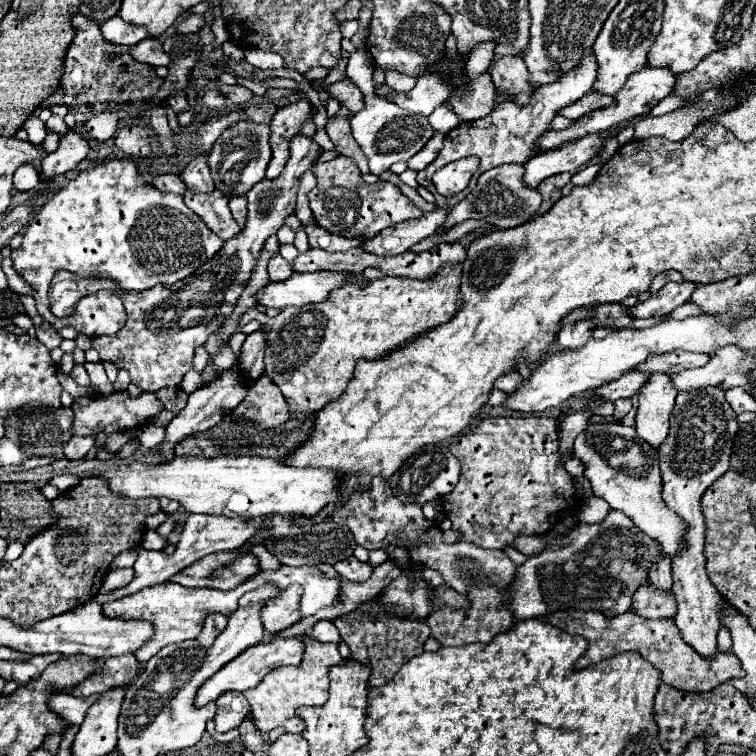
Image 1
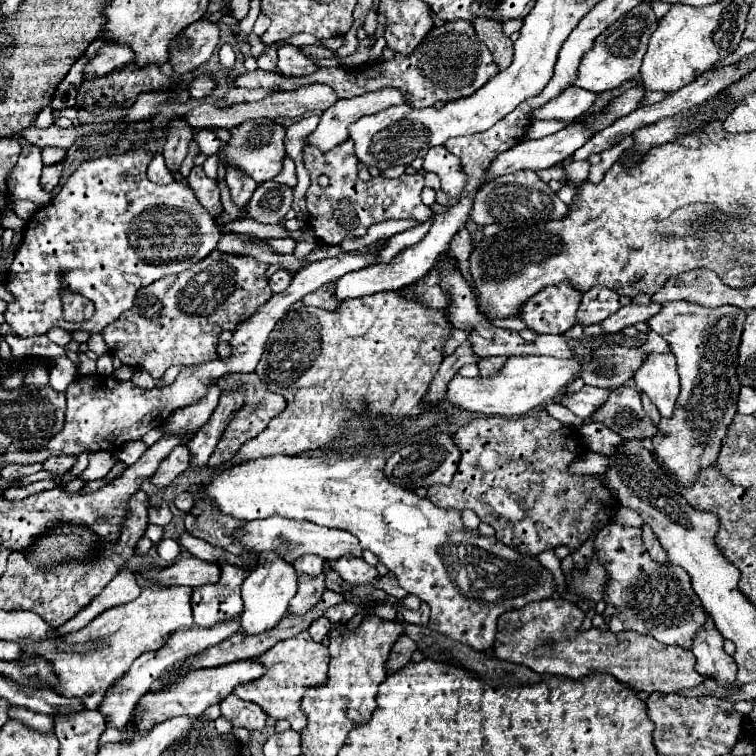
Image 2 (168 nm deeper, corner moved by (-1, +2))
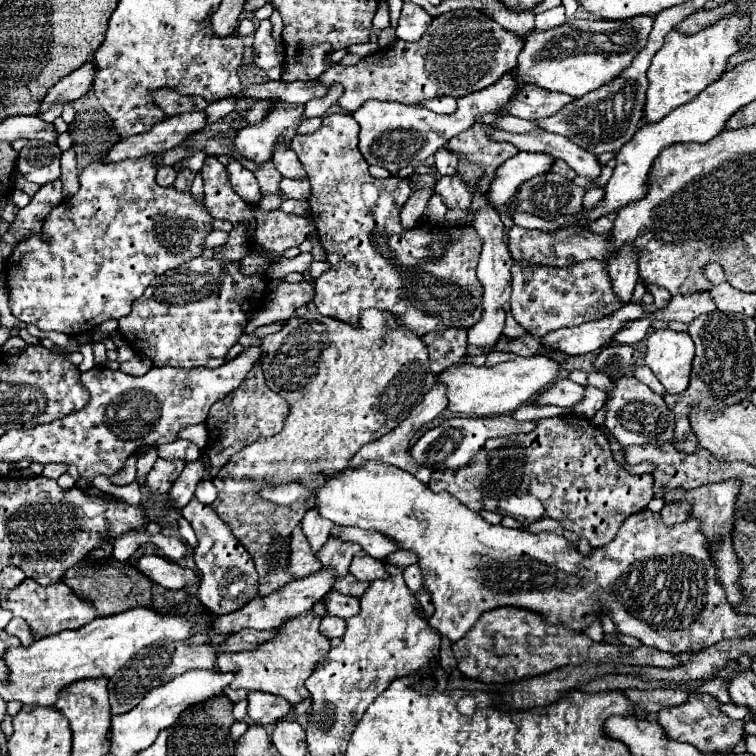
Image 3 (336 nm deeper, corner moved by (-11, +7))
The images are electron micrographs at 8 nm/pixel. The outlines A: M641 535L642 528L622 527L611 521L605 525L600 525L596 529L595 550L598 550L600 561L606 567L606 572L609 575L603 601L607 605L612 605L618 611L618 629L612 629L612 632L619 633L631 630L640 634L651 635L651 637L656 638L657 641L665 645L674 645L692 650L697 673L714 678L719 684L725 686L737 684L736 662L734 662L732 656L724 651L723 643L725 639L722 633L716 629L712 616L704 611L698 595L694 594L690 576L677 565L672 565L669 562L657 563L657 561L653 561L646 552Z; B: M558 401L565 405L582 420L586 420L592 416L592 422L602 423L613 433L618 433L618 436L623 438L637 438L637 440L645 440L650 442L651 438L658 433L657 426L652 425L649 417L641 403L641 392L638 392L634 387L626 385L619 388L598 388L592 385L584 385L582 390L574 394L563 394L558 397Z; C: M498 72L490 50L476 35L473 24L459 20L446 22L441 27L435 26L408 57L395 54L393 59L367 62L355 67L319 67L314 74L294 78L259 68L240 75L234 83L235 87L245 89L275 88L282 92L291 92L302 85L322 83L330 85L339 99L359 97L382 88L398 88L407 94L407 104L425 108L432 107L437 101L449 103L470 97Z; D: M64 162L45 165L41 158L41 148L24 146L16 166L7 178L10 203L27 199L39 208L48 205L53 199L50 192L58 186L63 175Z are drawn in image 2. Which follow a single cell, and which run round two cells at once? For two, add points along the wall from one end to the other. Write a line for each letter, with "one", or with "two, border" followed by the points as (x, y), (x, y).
A: two, border (707, 614), (704, 622), (692, 637), (691, 649)
B: two, border (615, 388), (605, 402), (596, 408), (591, 415)
C: one
D: two, border (45, 165), (41, 169), (39, 184), (49, 192)

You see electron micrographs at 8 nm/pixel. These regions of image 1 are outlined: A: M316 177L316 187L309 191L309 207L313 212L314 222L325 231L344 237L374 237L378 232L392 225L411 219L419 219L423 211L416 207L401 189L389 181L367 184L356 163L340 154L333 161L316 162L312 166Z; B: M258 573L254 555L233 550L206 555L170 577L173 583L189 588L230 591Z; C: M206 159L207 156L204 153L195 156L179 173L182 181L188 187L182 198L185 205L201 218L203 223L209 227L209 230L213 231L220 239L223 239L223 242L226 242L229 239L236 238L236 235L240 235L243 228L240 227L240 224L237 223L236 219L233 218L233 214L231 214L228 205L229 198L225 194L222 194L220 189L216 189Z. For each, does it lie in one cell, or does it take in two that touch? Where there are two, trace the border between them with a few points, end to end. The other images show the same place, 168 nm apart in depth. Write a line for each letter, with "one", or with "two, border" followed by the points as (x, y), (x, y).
A: one
B: one
C: two, border (187, 188), (201, 193), (210, 192), (215, 189)

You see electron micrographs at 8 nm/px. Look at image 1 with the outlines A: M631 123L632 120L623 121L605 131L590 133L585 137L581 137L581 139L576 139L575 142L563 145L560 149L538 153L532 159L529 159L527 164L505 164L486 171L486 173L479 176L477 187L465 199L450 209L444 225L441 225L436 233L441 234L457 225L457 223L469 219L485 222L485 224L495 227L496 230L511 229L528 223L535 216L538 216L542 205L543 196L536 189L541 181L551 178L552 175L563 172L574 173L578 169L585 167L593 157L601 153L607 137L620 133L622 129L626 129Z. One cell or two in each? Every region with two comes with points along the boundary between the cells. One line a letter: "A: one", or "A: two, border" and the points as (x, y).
A: two, border (525, 164), (523, 181), (526, 185), (535, 188)

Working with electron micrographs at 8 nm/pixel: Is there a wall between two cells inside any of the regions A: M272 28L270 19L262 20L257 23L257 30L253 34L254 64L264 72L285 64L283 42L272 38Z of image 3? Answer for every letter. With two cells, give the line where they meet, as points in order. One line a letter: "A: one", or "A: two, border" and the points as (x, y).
A: one

